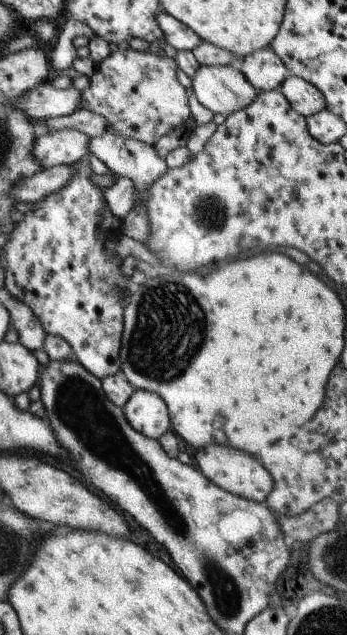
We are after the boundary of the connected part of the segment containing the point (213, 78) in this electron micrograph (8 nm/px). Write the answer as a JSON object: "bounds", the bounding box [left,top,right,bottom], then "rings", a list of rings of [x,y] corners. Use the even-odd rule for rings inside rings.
{"bounds":[190,66,257,116],"rings":[[[199,66],[190,89],[202,107],[226,116],[244,109],[257,96],[257,91],[232,66]]]}

